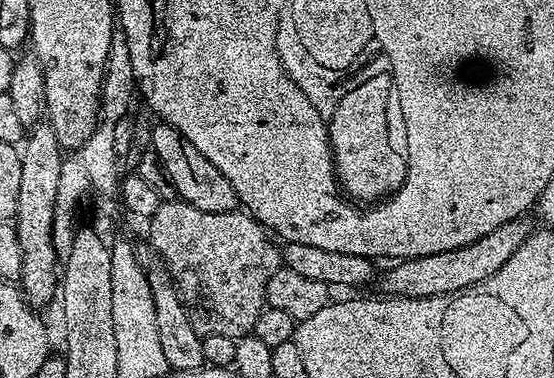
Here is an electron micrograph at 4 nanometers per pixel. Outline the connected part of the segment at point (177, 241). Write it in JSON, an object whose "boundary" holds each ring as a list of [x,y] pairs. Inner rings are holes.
{"boundary":[[[178,199],[170,200],[160,200],[149,218],[151,226],[147,233],[151,236],[152,247],[164,261],[162,264],[167,276],[175,283],[185,315],[189,317],[189,327],[193,327],[200,337],[229,335],[236,338],[252,332],[257,315],[265,308],[267,280],[281,267],[280,248],[275,247],[276,242],[269,236],[268,230],[246,211],[210,213],[197,211],[197,207]]]}

